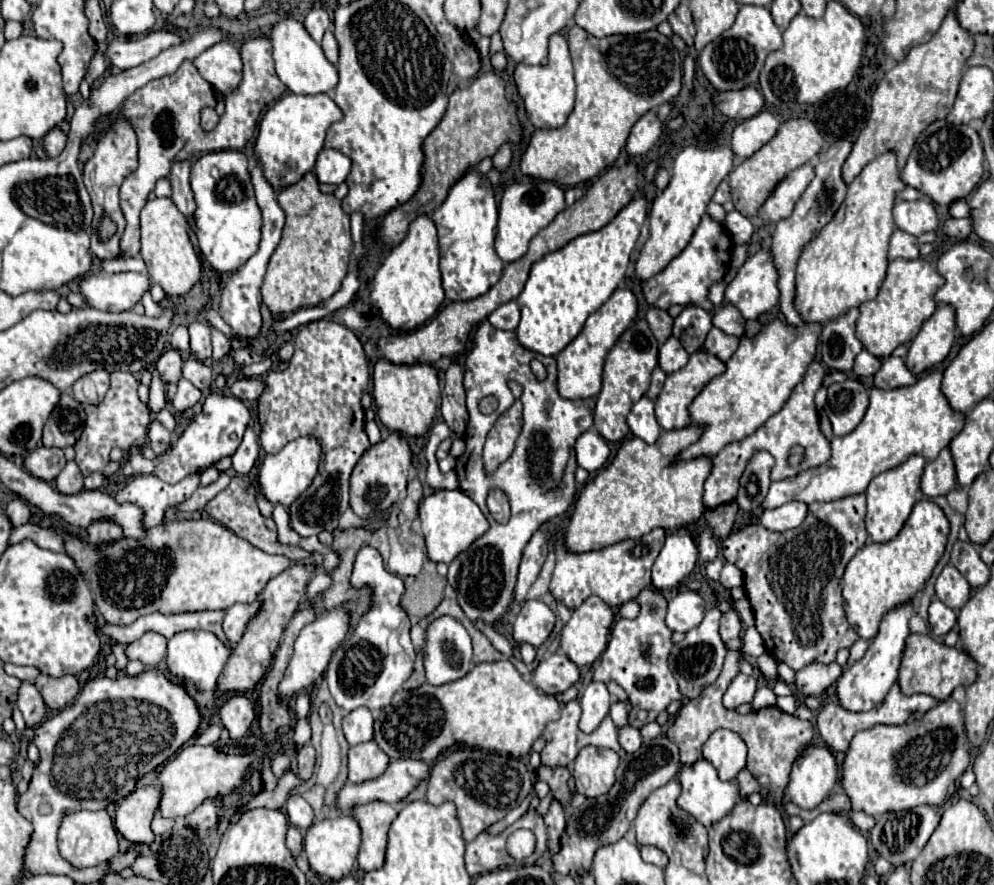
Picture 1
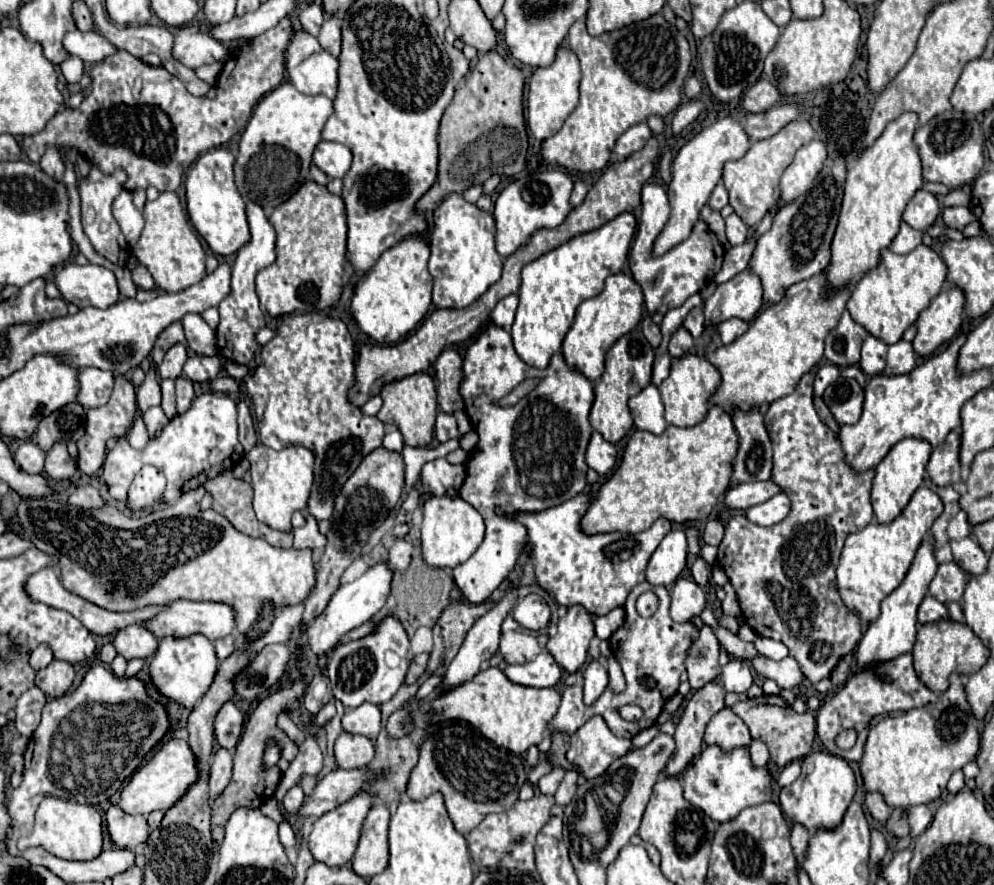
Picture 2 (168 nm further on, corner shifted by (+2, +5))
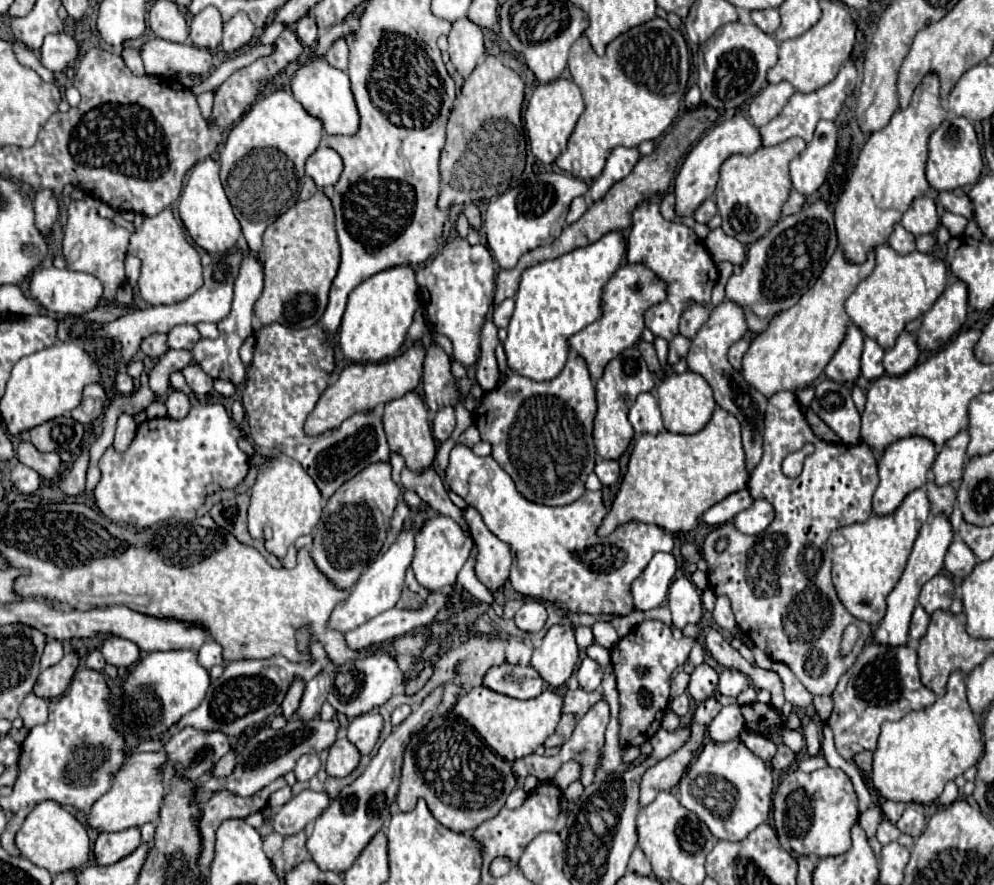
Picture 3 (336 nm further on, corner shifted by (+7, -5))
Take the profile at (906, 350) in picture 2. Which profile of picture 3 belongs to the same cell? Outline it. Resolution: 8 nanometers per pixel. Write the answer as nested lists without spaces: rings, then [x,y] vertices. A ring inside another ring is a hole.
[[[903,331],[891,351],[883,357],[883,367],[887,375],[905,375],[905,371],[913,369],[919,359],[919,347],[913,335]]]

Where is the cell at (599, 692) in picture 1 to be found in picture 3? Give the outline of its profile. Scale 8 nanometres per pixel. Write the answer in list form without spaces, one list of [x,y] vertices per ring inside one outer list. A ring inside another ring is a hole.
[[[585,657],[585,659],[581,661],[581,665],[579,665],[577,679],[579,679],[581,689],[585,689],[585,691],[595,691],[595,689],[599,689],[601,679],[603,679],[603,667],[599,667],[593,659]]]

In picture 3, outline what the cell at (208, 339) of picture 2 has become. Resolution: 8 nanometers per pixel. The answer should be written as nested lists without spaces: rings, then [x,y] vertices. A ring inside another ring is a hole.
[[[177,325],[169,331],[169,347],[171,349],[187,349],[193,351],[195,343],[201,339],[201,333],[195,325]]]

